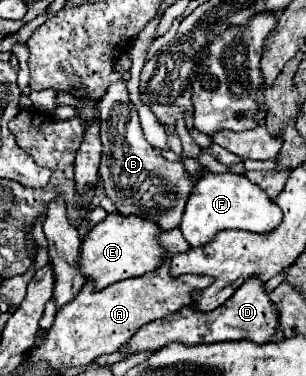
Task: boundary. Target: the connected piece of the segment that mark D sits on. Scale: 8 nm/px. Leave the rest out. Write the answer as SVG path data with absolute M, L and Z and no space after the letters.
M248 278L248 282L244 282L244 286L240 286L224 306L218 306L212 312L182 308L180 312L164 320L156 320L150 322L148 326L142 326L122 350L136 354L144 350L160 350L170 342L184 342L196 346L196 344L212 344L212 342L250 340L256 344L266 344L270 340L284 338L280 334L278 320L280 318L276 314L276 304L270 300L270 292L266 292L266 282L260 282L260 278Z

